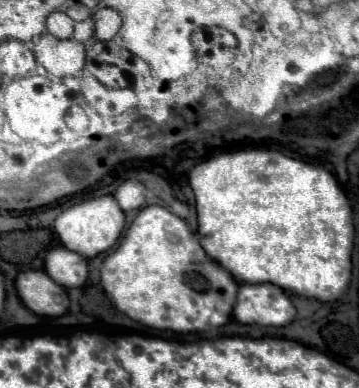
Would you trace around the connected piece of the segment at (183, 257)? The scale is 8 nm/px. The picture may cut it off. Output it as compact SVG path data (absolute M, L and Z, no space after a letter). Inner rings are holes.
M163 206L139 210L121 244L105 258L101 284L119 312L149 328L173 332L205 332L227 324L239 288L219 262L207 258L187 222ZM195 274L205 280L203 290L193 286Z

